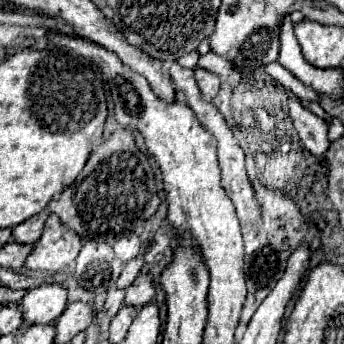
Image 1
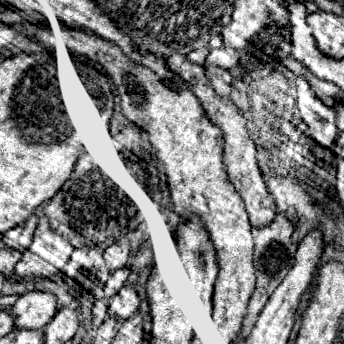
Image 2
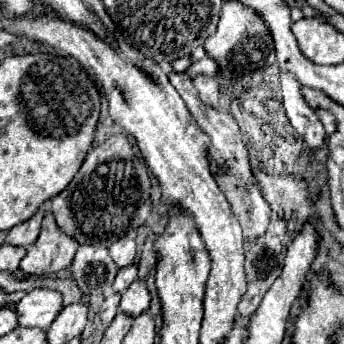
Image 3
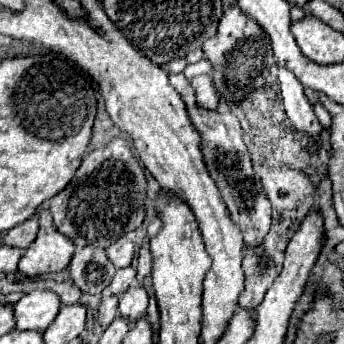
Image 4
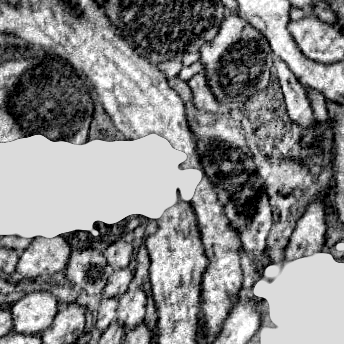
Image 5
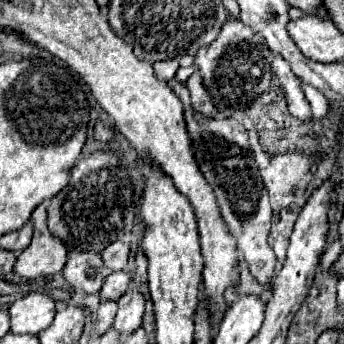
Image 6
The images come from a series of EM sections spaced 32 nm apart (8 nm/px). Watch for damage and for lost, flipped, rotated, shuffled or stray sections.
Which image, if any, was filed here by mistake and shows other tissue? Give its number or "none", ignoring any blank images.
none

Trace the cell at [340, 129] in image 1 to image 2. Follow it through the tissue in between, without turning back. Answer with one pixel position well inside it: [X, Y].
[343, 120]

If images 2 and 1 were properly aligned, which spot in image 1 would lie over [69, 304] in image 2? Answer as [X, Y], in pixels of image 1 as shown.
[78, 299]

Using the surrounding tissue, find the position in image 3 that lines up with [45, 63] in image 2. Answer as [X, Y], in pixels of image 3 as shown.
[50, 60]

